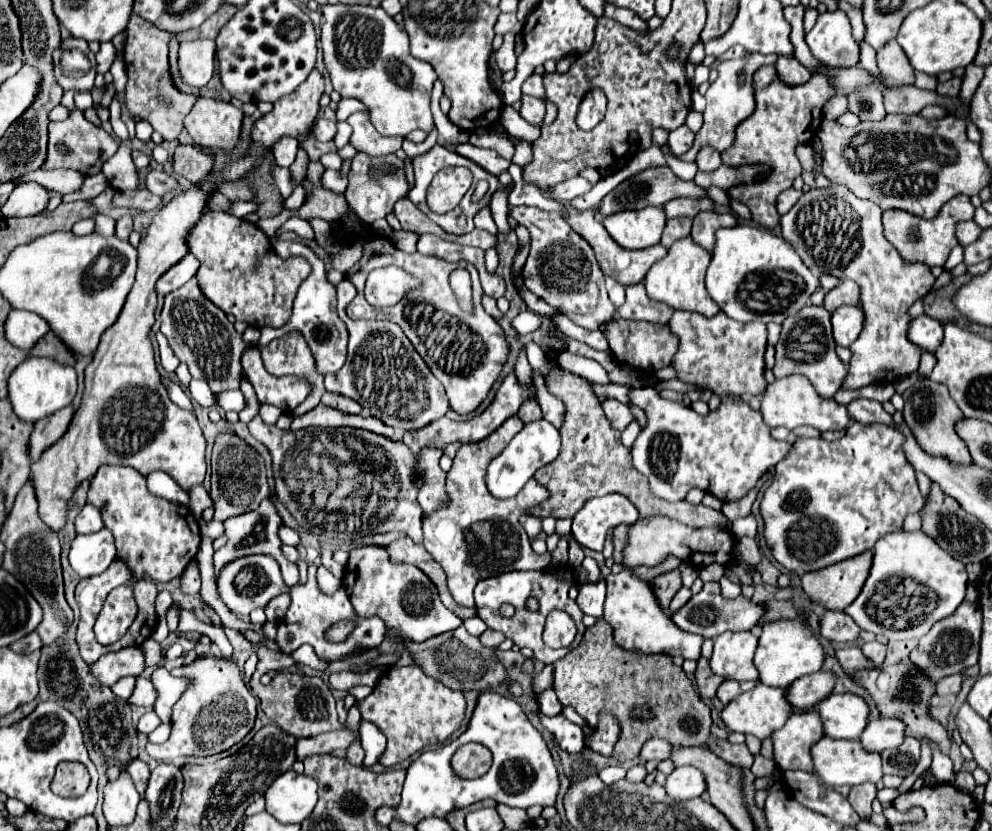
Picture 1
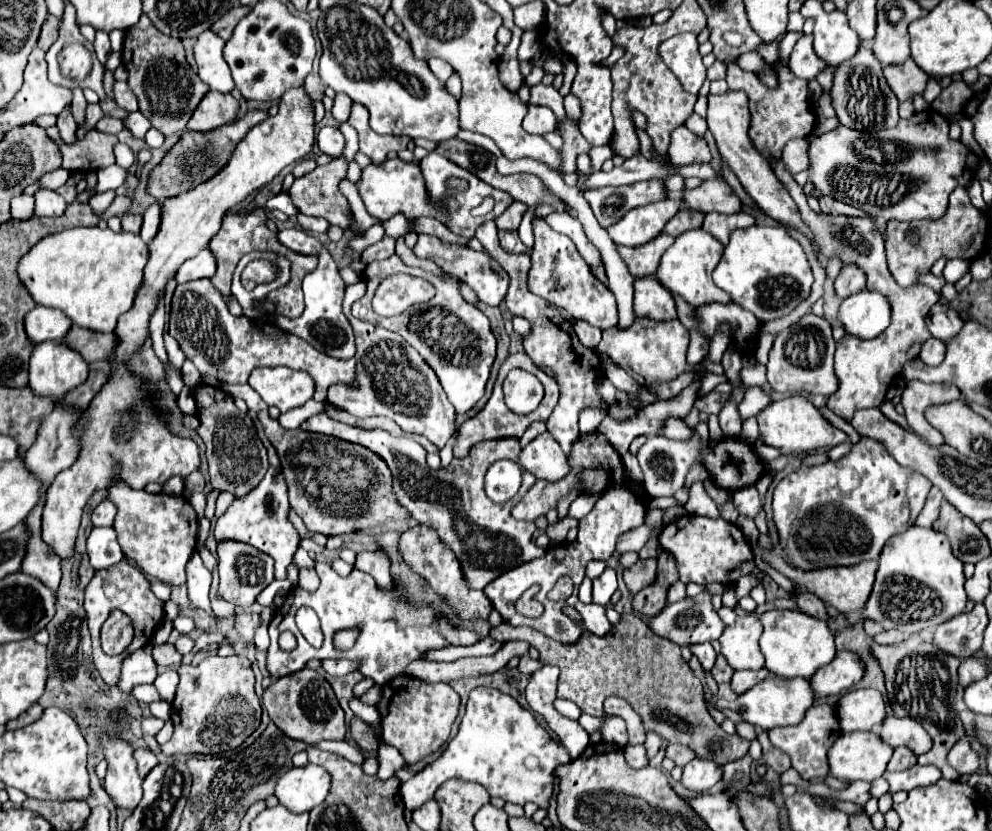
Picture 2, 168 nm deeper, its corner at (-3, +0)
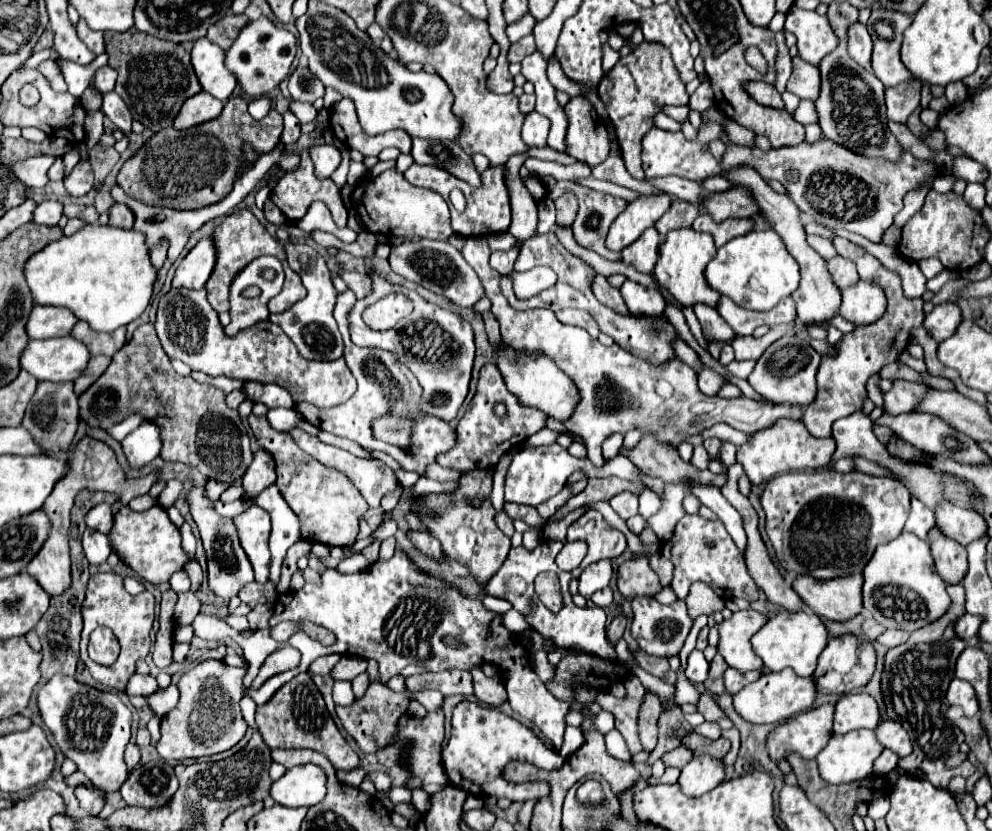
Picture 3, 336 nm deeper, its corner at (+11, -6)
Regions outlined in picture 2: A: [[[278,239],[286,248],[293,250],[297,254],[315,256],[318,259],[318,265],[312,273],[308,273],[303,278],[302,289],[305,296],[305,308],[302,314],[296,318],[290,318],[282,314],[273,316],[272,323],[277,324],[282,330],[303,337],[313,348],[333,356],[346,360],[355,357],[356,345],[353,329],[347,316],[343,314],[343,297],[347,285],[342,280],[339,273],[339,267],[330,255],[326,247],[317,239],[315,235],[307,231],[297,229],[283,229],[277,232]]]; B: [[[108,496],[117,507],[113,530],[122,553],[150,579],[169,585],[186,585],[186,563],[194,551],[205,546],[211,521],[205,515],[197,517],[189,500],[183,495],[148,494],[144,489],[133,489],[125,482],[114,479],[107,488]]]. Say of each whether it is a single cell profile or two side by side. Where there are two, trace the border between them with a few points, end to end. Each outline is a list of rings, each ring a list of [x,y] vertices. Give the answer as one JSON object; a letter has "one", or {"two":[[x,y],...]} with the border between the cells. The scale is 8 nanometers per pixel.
{"A":"one","B":{"two":[[198,517],[196,520],[195,550]]}}

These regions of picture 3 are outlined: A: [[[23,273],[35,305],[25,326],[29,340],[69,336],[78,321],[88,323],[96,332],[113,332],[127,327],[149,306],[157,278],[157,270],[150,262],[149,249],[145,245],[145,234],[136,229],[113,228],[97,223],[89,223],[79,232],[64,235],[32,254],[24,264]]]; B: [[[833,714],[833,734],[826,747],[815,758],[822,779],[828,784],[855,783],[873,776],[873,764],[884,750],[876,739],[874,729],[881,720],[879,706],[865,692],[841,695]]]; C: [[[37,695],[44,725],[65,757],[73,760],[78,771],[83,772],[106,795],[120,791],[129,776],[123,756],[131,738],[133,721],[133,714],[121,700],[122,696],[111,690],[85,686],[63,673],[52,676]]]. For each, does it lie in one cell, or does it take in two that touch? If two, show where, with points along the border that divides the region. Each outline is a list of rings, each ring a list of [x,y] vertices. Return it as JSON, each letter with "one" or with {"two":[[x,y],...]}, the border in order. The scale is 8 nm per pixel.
{"A":{"two":[[35,305],[66,307],[79,320]]},"B":{"two":[[872,730],[860,728],[852,729],[845,733],[833,733]]},"C":"one"}

